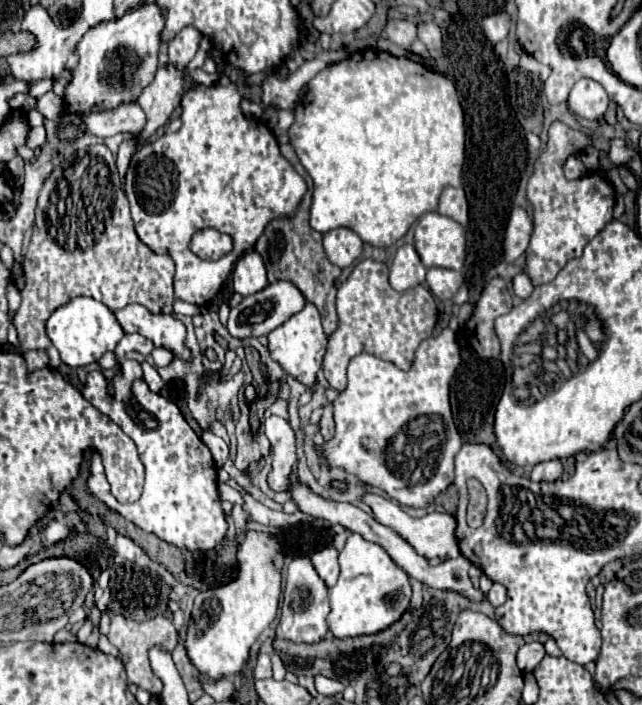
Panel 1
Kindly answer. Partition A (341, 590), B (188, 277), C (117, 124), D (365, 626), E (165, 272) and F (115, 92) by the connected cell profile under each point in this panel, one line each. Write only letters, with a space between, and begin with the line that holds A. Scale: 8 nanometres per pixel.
A D
B
C
E
F

